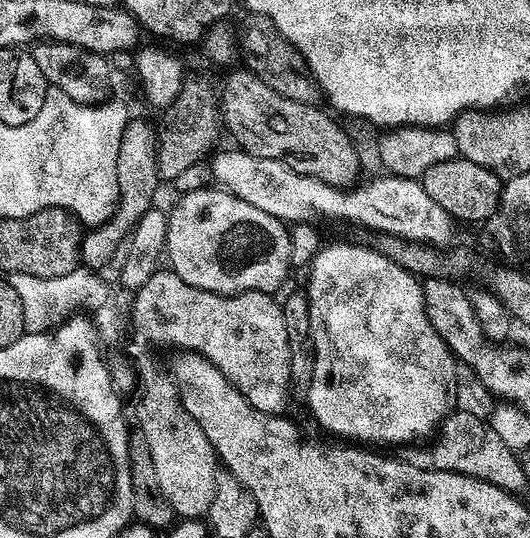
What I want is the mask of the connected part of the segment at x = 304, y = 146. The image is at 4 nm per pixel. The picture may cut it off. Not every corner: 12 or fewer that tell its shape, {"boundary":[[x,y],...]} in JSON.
{"boundary":[[244,66],[219,87],[240,151],[337,187],[361,160],[328,111]]}

